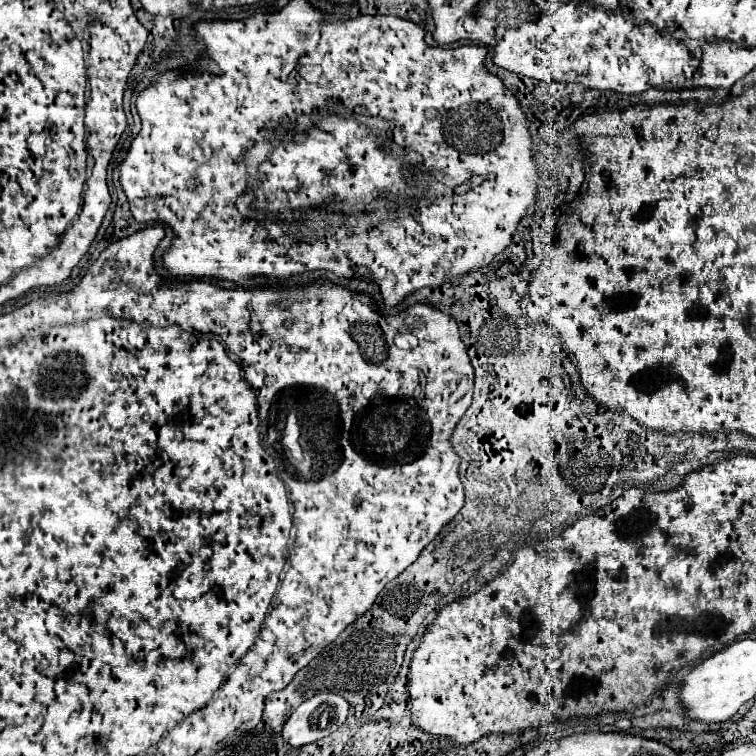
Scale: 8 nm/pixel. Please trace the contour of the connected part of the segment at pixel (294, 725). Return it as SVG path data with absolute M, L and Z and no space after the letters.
M316 694L304 700L288 716L282 728L282 738L294 748L322 740L324 736L338 730L340 724L344 724L348 708L348 702L338 694Z

